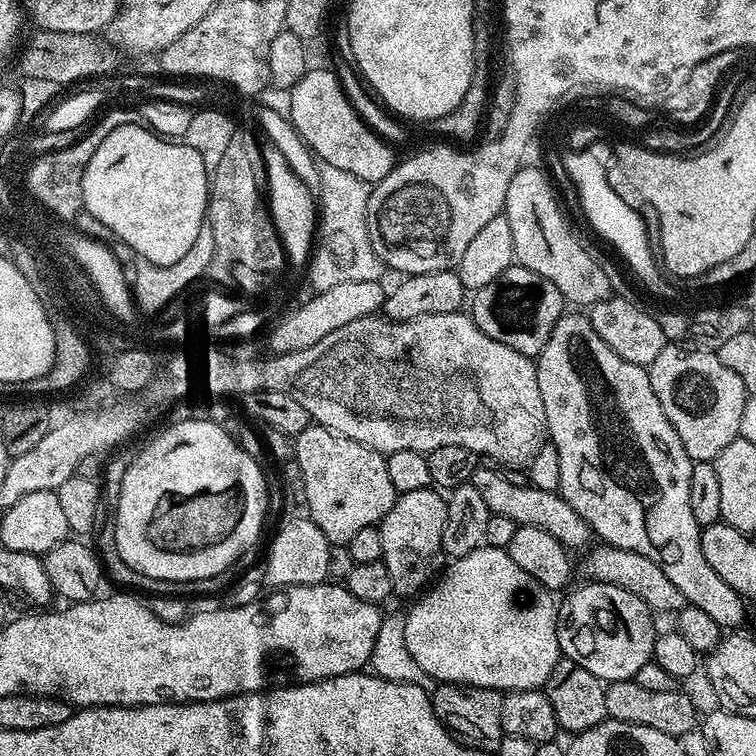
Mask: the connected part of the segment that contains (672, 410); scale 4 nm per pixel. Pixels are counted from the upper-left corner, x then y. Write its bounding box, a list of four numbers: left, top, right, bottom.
[647,342,746,462]

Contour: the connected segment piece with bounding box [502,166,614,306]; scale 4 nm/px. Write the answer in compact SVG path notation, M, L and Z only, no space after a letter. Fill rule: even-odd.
M520 167L514 178L510 178L510 190L506 190L502 213L510 222L510 231L514 233L515 263L554 282L569 305L591 306L607 300L614 292L612 280L604 273L603 266L580 245L579 238L568 229L569 217L564 217L556 201L557 189L549 173L543 167L528 167Z

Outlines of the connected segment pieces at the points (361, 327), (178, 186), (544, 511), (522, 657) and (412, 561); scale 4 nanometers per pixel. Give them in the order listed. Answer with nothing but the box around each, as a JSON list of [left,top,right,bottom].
[[192,311,548,469],[82,124,208,267],[470,466,594,550],[404,546,562,694],[378,487,447,597]]

